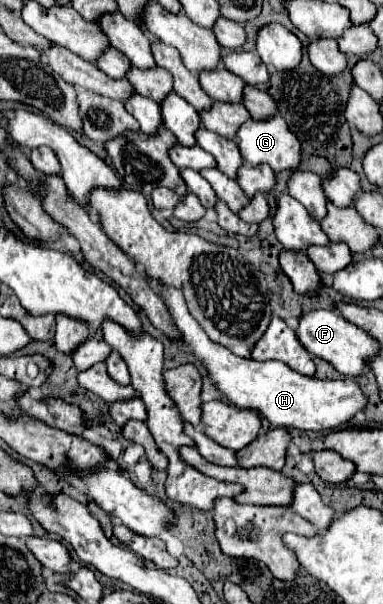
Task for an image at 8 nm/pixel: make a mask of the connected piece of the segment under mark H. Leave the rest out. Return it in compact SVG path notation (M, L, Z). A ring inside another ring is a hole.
M157 282L157 296L163 300L173 326L181 334L181 344L205 366L211 384L233 404L239 408L249 408L263 414L273 426L281 428L299 428L299 430L333 430L347 420L351 420L357 412L367 404L359 384L353 378L343 380L317 380L303 376L291 370L287 364L277 360L253 360L241 358L229 352L225 346L211 342L197 320L187 312L181 290L165 286Z

